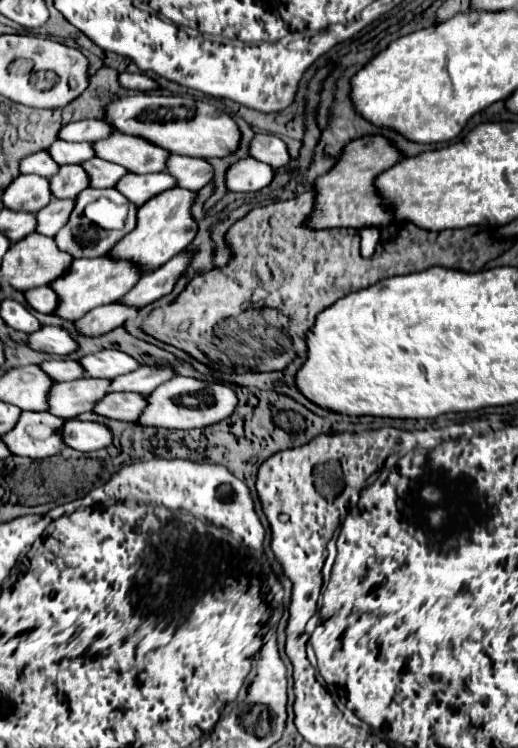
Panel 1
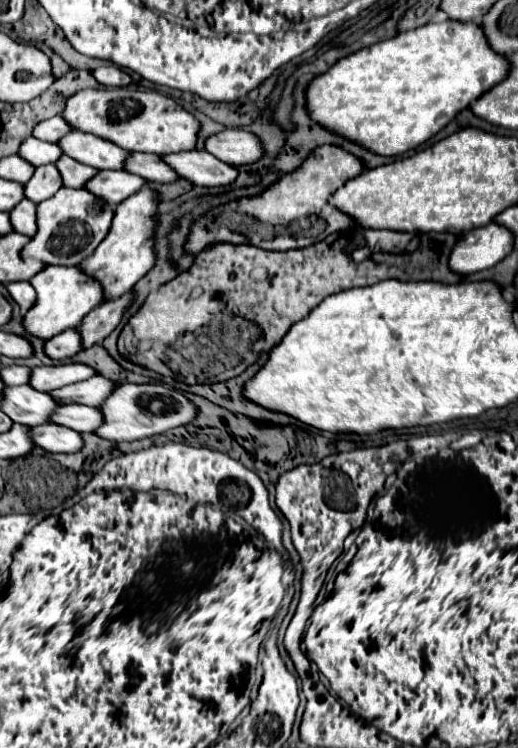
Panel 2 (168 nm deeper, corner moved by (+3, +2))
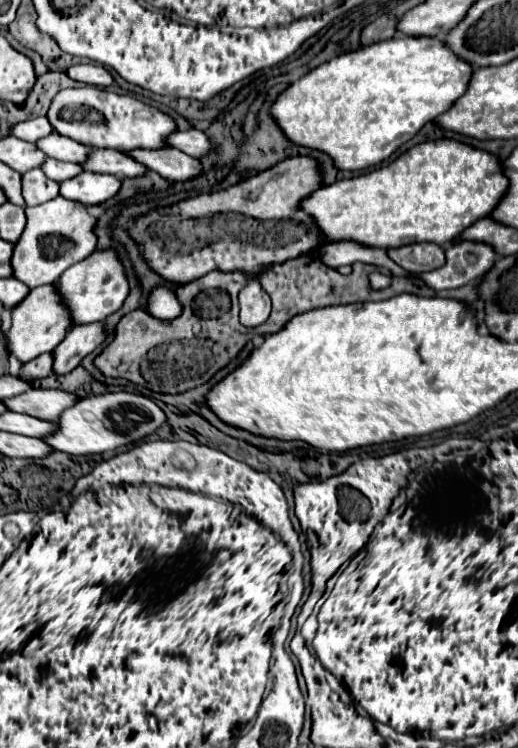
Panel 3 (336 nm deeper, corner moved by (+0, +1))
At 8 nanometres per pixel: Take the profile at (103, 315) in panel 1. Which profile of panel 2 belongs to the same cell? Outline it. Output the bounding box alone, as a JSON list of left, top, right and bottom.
[43,328,81,360]

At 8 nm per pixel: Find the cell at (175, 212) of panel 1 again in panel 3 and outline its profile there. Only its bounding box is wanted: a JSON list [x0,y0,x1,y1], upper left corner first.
[58,249,130,325]

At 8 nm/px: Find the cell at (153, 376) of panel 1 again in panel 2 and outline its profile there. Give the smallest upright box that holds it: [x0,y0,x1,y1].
[49,376,115,406]

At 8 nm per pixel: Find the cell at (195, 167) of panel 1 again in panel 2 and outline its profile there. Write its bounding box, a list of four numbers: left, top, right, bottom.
[123,152,179,184]

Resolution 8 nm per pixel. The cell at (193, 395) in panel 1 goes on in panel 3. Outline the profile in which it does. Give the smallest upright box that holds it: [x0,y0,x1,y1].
[46,393,166,455]

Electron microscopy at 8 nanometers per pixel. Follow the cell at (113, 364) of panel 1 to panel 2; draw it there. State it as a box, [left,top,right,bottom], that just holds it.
[29,364,95,392]

